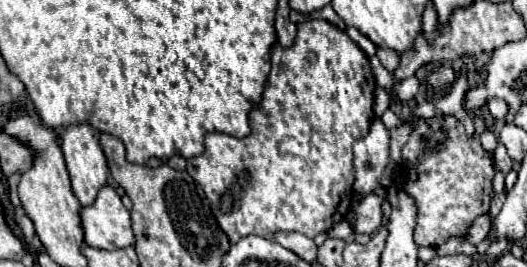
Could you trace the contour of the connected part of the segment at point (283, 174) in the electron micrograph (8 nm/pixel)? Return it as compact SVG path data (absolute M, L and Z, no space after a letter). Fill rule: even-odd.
M311 19L307 23L299 23L297 25L297 37L295 37L291 47L283 49L279 43L273 45L271 63L273 63L273 67L271 67L271 73L269 73L269 79L267 79L263 101L257 107L257 111L251 111L251 135L247 135L245 139L237 139L237 137L224 133L209 133L205 137L205 151L197 157L187 159L187 173L201 187L205 187L211 211L215 215L215 221L219 223L219 227L227 235L229 243L237 243L245 235L259 235L259 237L265 237L265 239L273 239L275 233L279 233L279 231L297 231L297 233L303 233L303 235L313 239L315 235L319 235L323 231L329 231L335 223L343 221L343 215L341 215L343 195L345 195L345 213L347 213L349 205L351 205L351 191L353 191L353 143L357 139L361 139L361 135L365 135L365 131L369 131L369 123L373 121L375 77L373 77L369 59L367 59L365 51L345 31L337 29L329 21Z

